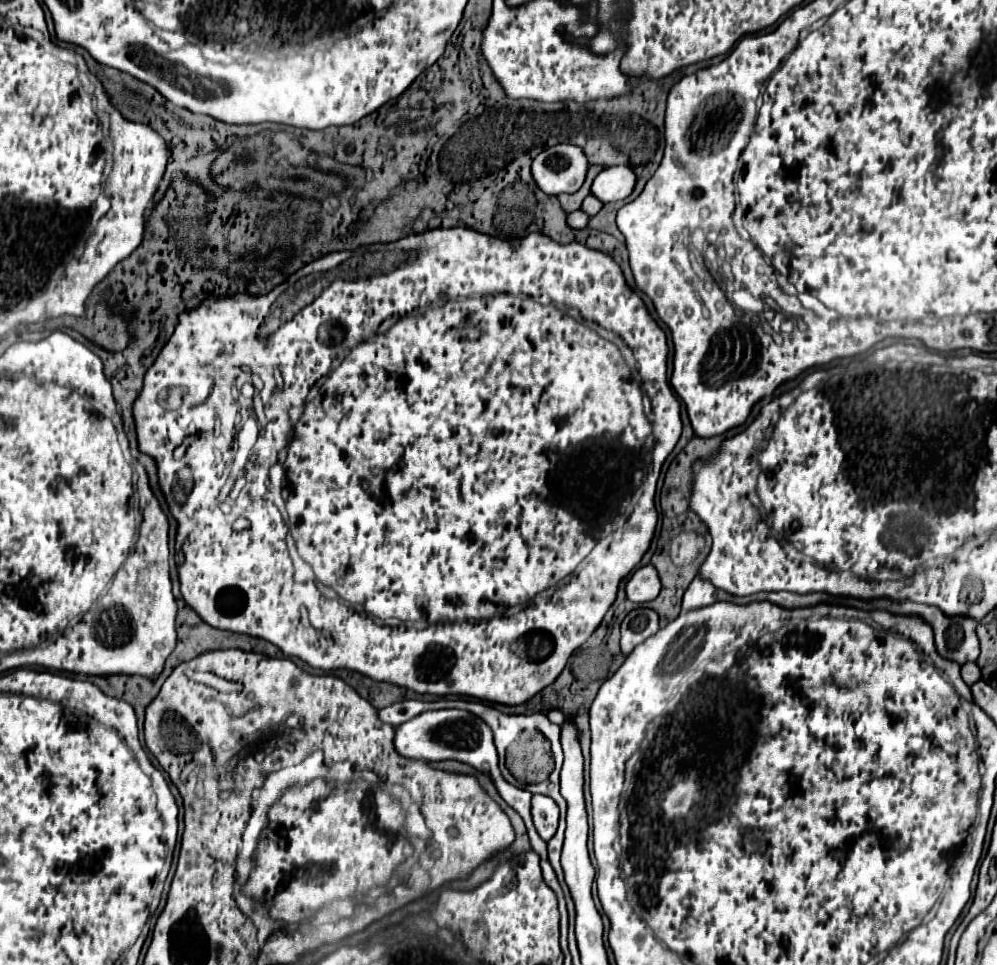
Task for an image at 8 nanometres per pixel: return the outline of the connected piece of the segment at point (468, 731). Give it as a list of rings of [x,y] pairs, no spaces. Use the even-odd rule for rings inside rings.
[[[443,709],[443,711],[427,711],[427,713],[421,713],[417,715],[415,719],[403,723],[397,727],[397,735],[395,735],[395,749],[397,753],[401,753],[403,757],[409,757],[409,759],[425,759],[425,761],[445,761],[445,759],[455,759],[455,761],[463,761],[463,763],[469,763],[473,765],[475,769],[483,771],[483,773],[489,773],[499,795],[503,797],[503,801],[513,807],[525,821],[525,827],[527,827],[527,833],[529,833],[529,839],[531,839],[531,847],[533,851],[541,857],[541,869],[543,869],[543,879],[545,883],[555,891],[555,895],[559,897],[559,903],[561,903],[561,911],[565,907],[565,899],[563,899],[563,891],[559,887],[559,881],[557,881],[557,875],[547,859],[547,843],[537,835],[535,827],[533,827],[533,821],[531,821],[531,813],[529,813],[529,807],[531,807],[531,793],[529,791],[523,791],[519,787],[513,787],[509,785],[501,771],[499,771],[499,757],[497,757],[497,749],[495,749],[495,743],[493,743],[493,733],[491,729],[487,727],[487,723],[483,719],[479,719],[477,715],[469,713],[469,711],[461,711],[461,709]]]

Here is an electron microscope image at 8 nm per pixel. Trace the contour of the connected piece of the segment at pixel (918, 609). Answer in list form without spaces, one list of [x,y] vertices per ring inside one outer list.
[[[879,599],[877,601],[877,607],[881,609],[887,609],[895,615],[919,615],[923,617],[927,623],[931,623],[933,631],[935,631],[935,645],[937,645],[937,651],[939,655],[943,655],[945,659],[951,659],[959,665],[967,663],[967,661],[975,661],[979,657],[979,639],[977,639],[977,633],[975,633],[975,627],[977,627],[977,619],[975,617],[969,617],[969,615],[945,615],[943,611],[939,611],[937,607],[931,607],[931,605],[923,605],[923,603],[913,603],[909,599],[905,601],[897,601],[897,599]]]

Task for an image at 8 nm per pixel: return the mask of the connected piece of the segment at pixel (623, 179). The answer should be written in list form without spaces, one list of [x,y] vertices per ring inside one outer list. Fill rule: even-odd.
[[[617,165],[617,167],[605,167],[593,181],[591,193],[603,201],[603,203],[613,203],[627,199],[637,183],[637,175],[631,167]]]

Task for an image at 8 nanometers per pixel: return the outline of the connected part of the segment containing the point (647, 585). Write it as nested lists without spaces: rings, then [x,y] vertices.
[[[653,565],[647,567],[639,567],[631,579],[627,581],[627,597],[635,603],[645,603],[645,601],[653,601],[659,591],[661,591],[661,581],[659,581],[659,573]]]

